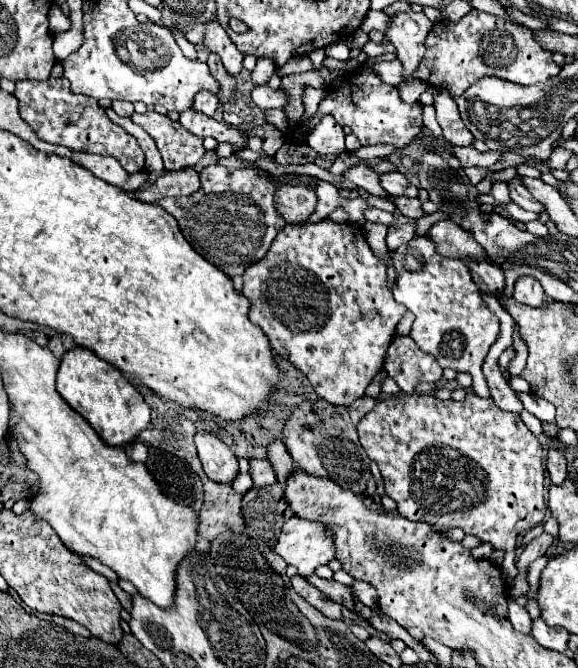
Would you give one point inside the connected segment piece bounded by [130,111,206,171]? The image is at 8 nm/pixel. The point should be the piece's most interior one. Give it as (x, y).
(179, 148)

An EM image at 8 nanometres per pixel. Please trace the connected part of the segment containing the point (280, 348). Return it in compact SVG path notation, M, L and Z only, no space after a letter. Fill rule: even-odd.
M322 219L314 225L286 225L266 257L244 271L242 295L252 305L250 321L266 333L272 351L302 371L320 399L350 405L380 373L396 325L406 313L406 307L394 301L386 277L386 261L372 253L360 229Z

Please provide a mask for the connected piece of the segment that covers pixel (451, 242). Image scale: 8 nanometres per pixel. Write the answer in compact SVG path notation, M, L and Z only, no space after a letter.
M452 221L434 223L428 231L428 237L434 241L436 251L442 257L462 259L466 263L470 259L488 259L486 253L482 251L482 247L474 241L474 237Z

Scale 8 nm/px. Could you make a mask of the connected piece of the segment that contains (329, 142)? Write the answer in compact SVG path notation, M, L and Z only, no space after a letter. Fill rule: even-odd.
M324 115L314 131L308 135L308 145L322 153L322 155L340 155L346 151L344 147L344 131L342 127L334 121L332 115Z

